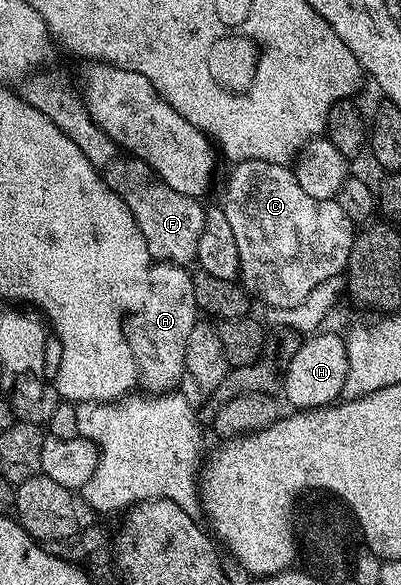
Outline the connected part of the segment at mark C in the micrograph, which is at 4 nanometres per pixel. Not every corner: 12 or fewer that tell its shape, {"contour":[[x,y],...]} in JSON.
{"contour":[[239,161],[221,206],[271,309],[345,270],[355,222],[293,168]]}

